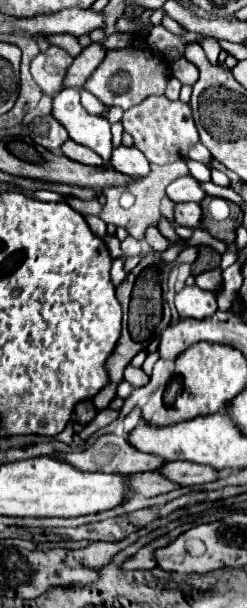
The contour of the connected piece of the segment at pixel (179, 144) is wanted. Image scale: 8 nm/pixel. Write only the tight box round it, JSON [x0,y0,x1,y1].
[124,96,198,164]

